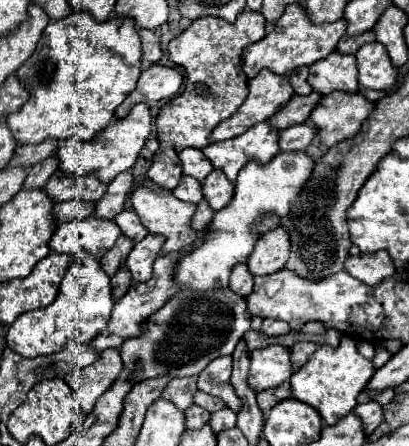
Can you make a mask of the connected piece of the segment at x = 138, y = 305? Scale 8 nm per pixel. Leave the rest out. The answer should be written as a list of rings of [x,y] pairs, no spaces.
[[[184,251],[158,257],[156,263],[154,263],[152,279],[148,279],[148,281],[144,281],[144,283],[132,283],[130,289],[128,289],[128,293],[114,303],[112,317],[110,317],[110,321],[108,321],[108,327],[106,327],[98,337],[92,339],[92,347],[94,347],[96,351],[104,351],[104,349],[108,349],[108,347],[116,347],[116,349],[118,349],[118,347],[122,345],[122,341],[140,335],[140,327],[138,327],[138,325],[140,325],[142,321],[146,321],[158,307],[162,307],[162,305],[168,301],[168,297],[174,295],[176,287],[174,287],[174,271],[172,271],[172,267],[174,267],[174,263],[178,261],[178,257],[180,257],[182,253],[184,253]]]

